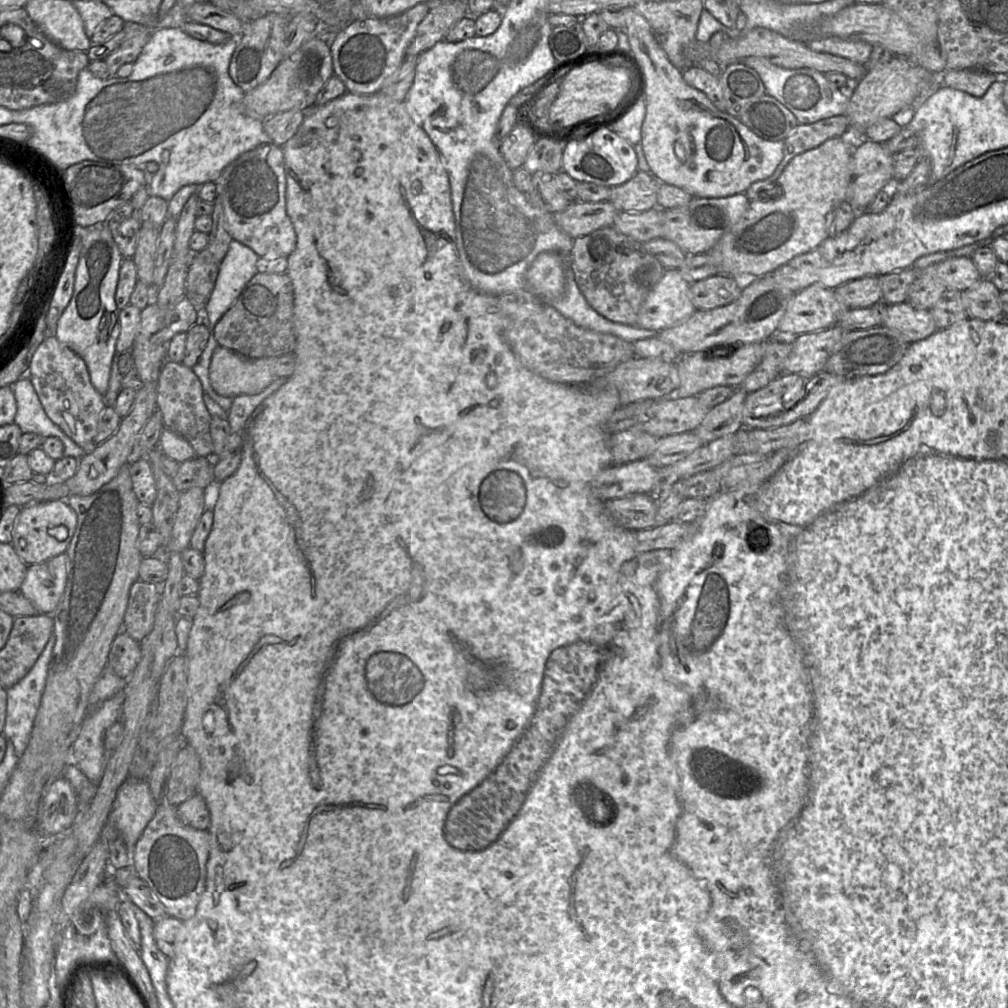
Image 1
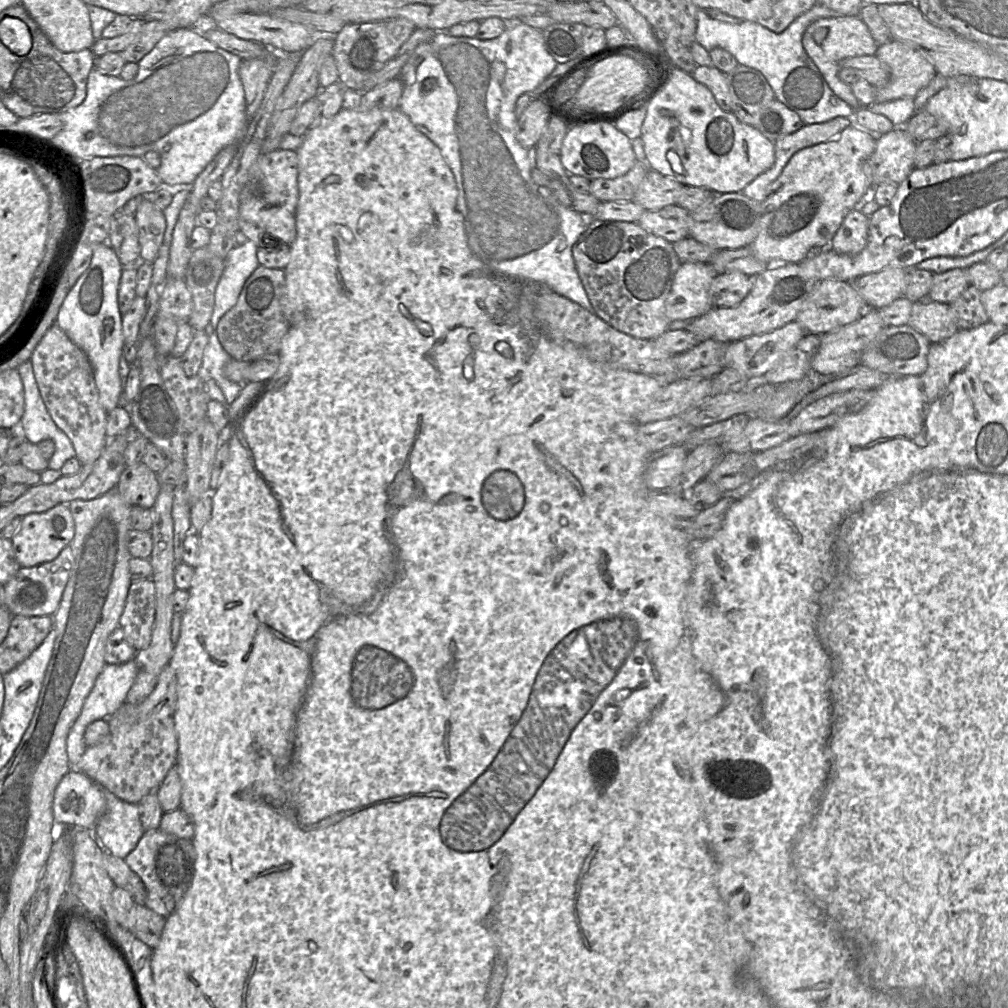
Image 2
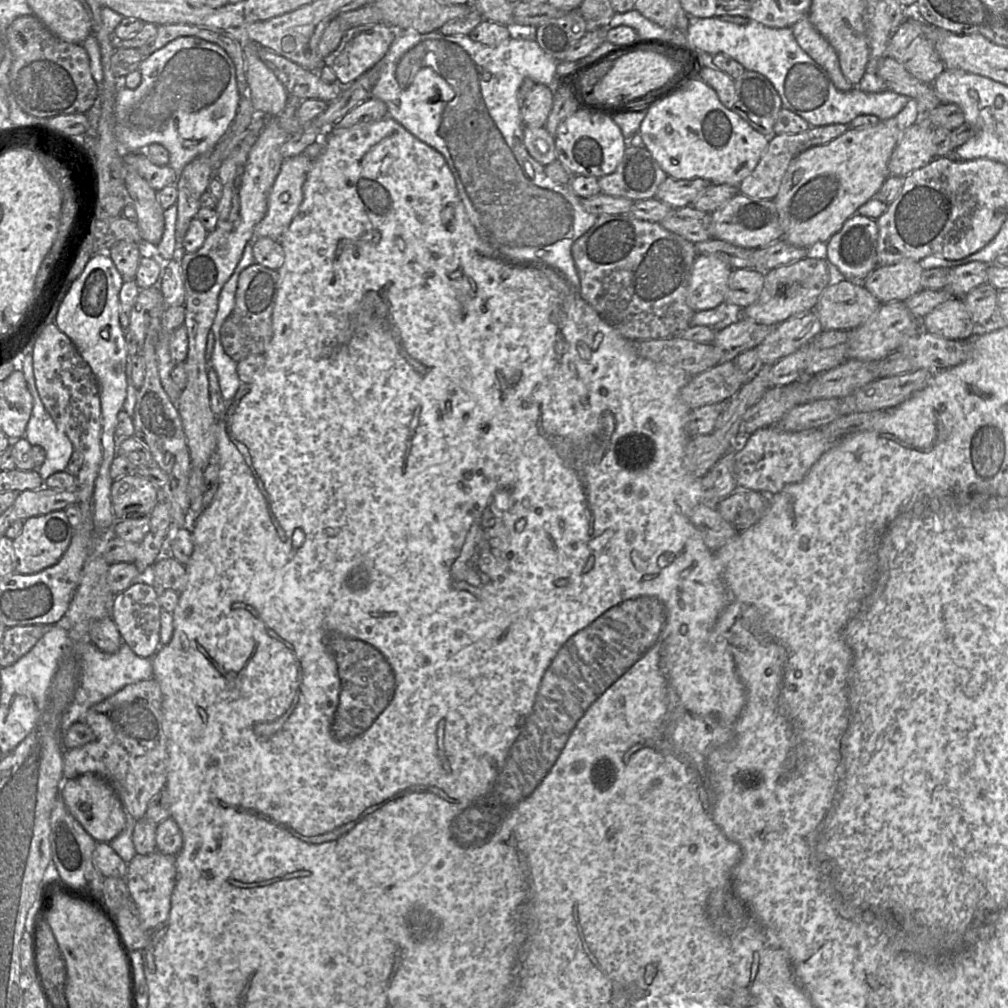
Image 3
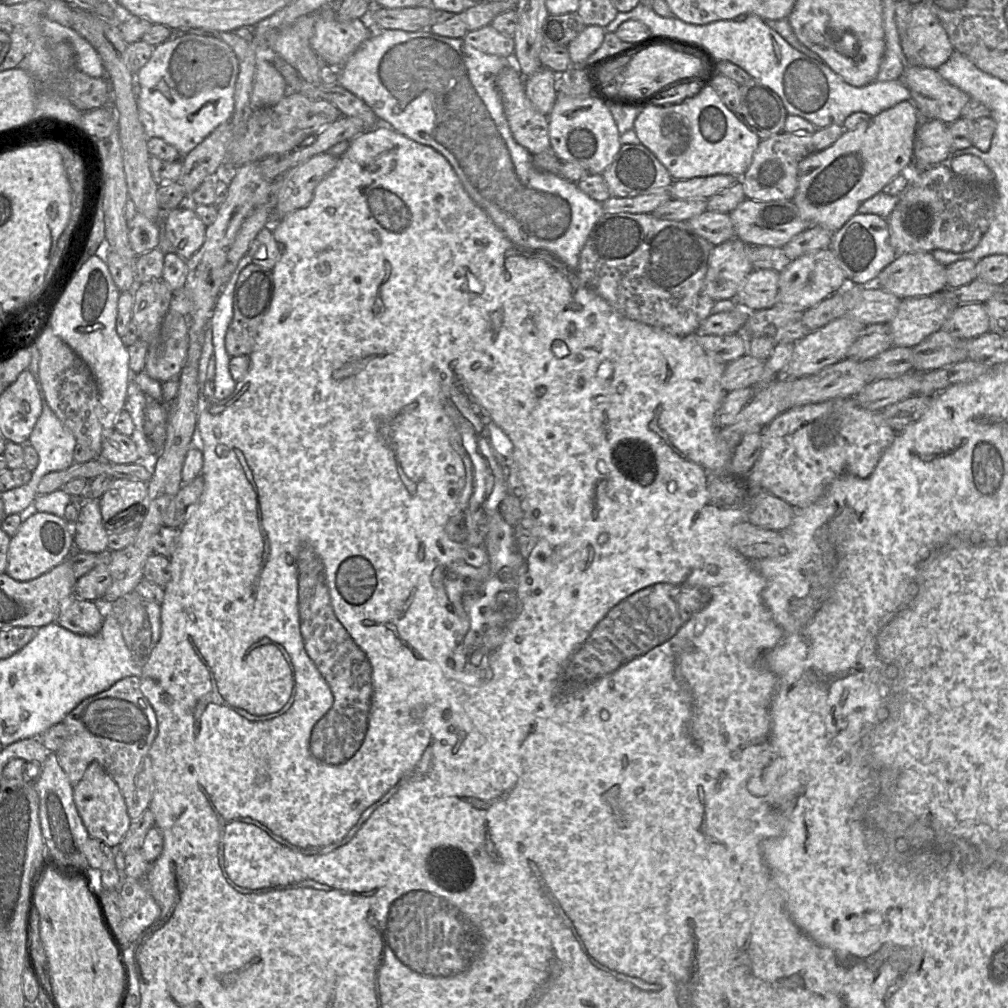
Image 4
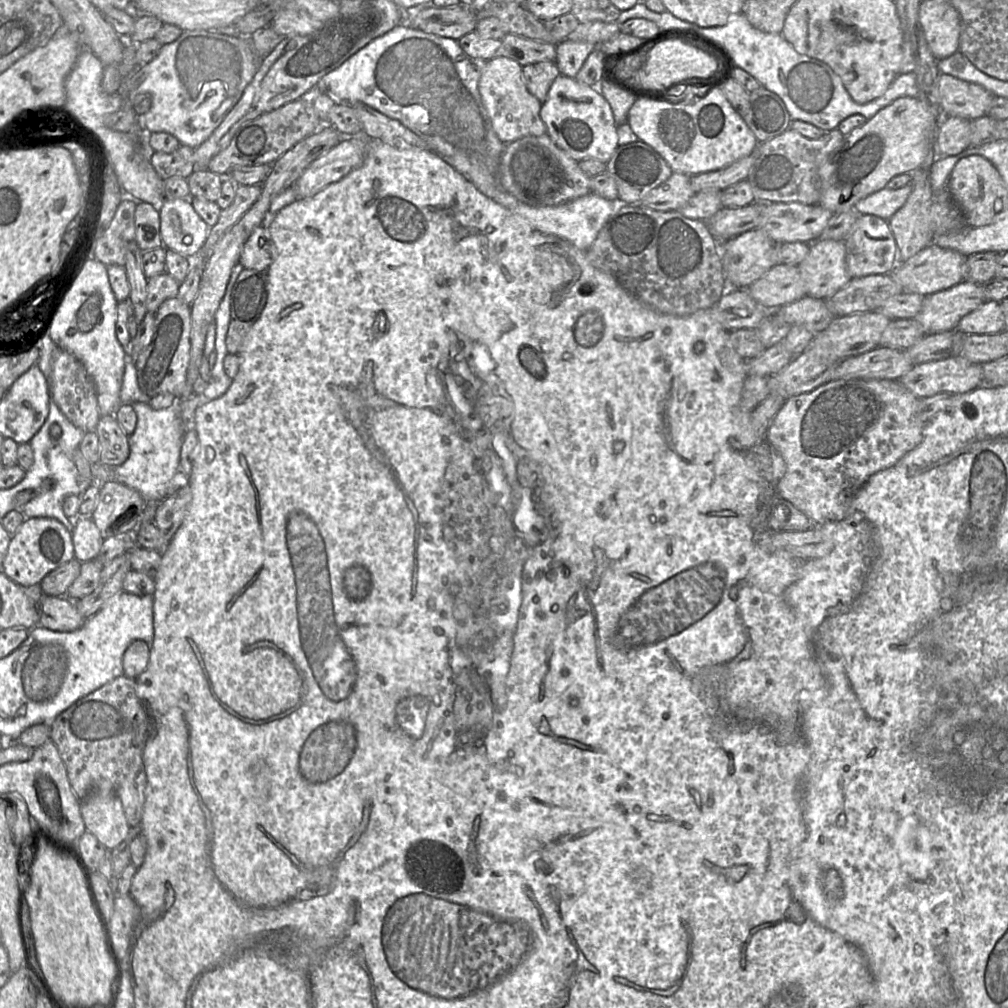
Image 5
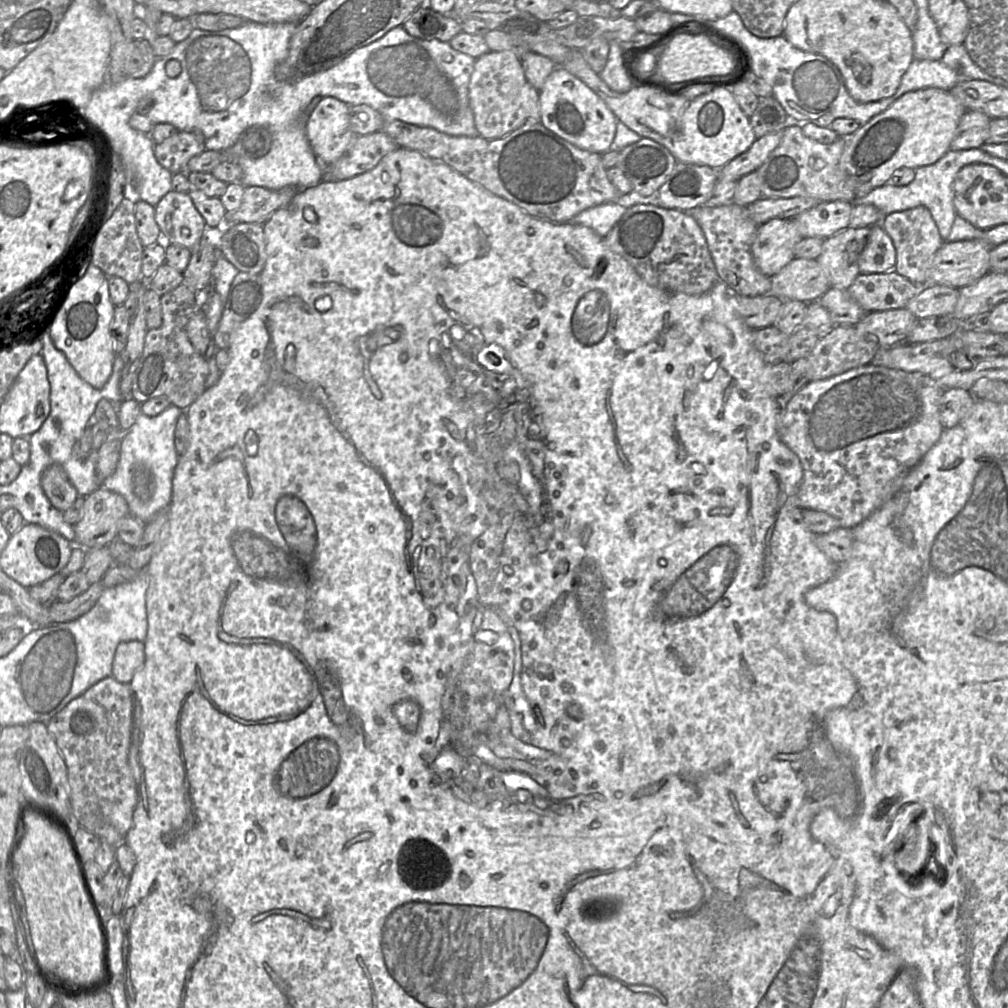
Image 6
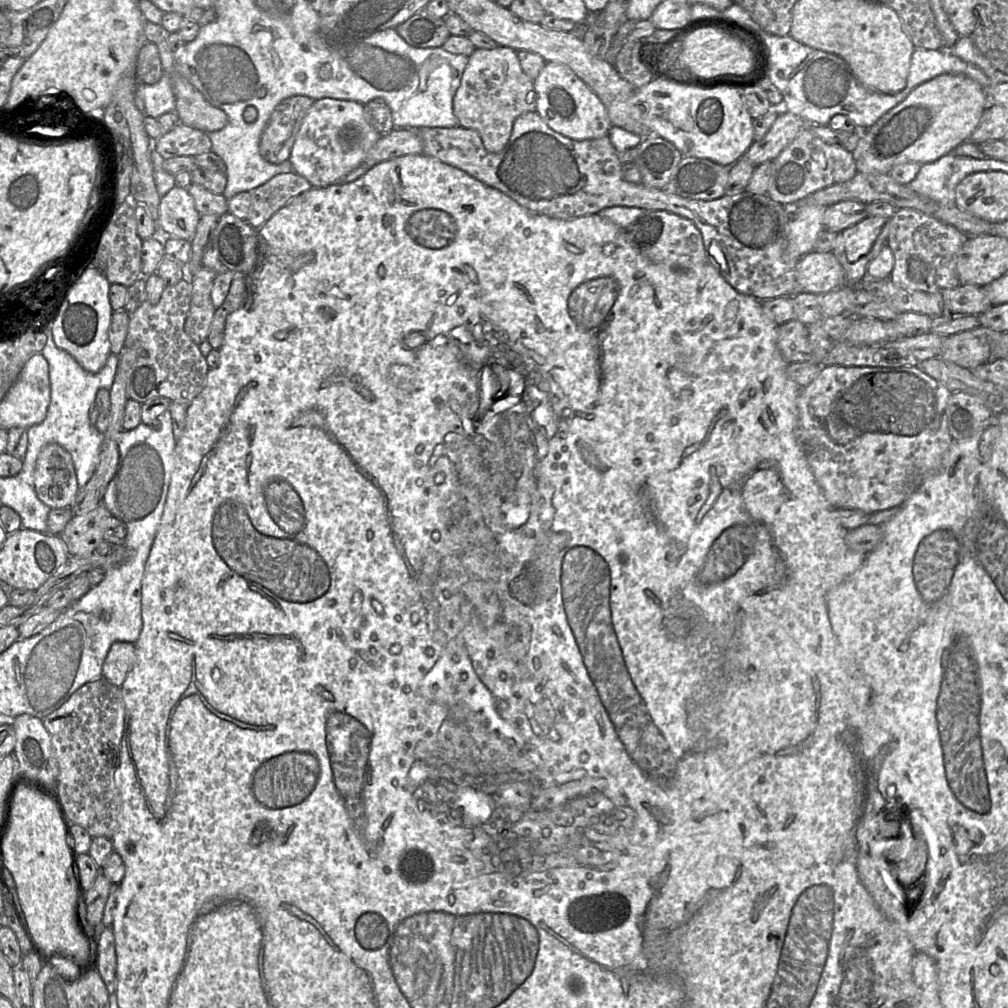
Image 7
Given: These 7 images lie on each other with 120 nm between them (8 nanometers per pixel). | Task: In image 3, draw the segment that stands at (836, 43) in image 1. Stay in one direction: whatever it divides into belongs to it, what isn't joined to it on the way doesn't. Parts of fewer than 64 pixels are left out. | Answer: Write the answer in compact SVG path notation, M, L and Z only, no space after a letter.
M805 17L799 20L791 29L800 48L826 70L834 86L840 91L849 91L853 85L843 76L835 49L809 19Z

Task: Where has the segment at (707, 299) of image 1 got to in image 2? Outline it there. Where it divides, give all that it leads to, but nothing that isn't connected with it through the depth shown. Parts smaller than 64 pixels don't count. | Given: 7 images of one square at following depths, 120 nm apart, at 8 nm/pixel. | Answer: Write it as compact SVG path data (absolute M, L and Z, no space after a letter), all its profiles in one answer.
M739 271L717 274L710 286L710 297L713 307L735 307L751 291L754 276Z

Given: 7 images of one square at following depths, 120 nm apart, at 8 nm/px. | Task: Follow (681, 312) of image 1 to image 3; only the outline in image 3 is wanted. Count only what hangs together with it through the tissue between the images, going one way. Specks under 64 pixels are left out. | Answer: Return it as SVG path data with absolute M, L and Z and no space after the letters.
M698 255L694 261L687 305L695 312L710 310L725 303L732 268L713 255Z

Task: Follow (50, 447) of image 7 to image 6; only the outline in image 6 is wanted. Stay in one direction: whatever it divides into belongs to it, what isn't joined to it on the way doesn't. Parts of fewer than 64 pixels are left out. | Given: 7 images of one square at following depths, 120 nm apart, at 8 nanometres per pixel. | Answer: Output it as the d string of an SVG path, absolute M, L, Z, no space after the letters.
M58 463L48 465L41 474L41 487L54 508L65 511L73 505L78 493Z

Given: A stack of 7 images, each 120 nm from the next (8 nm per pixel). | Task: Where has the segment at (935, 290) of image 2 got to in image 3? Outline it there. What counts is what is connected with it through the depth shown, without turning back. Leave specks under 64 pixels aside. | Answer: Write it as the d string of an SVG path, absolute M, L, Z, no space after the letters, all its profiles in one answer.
M972 261L950 269L946 290L952 297L962 298L979 285L987 283L988 265Z

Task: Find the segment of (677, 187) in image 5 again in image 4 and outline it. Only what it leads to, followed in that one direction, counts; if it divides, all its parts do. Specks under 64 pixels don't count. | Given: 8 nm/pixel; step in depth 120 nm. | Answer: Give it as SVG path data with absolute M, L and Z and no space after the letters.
M668 189L634 197L612 197L602 203L604 213L652 213L660 205L672 199Z

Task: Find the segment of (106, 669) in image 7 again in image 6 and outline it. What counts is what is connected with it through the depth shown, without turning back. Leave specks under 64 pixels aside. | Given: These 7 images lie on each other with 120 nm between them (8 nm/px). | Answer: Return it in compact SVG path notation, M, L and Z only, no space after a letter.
M136 640L121 642L115 650L111 676L118 682L129 684L144 660L144 642Z

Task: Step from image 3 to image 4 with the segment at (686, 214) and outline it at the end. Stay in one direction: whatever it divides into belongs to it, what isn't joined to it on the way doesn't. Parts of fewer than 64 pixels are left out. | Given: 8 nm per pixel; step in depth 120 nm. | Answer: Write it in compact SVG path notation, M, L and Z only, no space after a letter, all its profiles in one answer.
M707 210L687 222L698 235L713 246L735 237L735 229L729 213Z

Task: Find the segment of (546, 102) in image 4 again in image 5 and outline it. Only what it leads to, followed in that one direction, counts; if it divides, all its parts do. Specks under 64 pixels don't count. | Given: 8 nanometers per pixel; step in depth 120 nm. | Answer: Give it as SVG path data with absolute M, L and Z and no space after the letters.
M543 61L523 66L523 77L527 89L541 103L547 99L553 81L560 74L556 61Z

